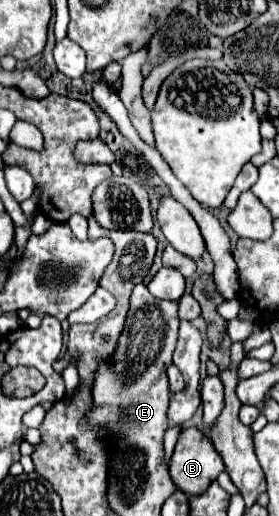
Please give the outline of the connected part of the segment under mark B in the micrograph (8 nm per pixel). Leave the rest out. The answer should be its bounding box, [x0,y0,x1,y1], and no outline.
[170,427,224,495]

